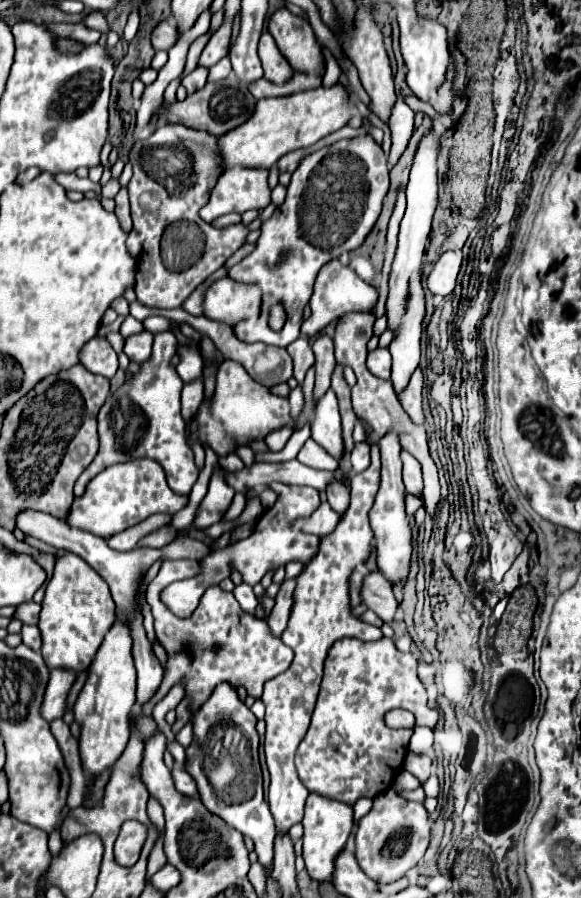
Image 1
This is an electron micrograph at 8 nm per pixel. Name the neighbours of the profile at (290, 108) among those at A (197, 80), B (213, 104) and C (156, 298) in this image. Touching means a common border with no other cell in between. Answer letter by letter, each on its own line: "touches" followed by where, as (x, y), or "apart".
A: apart
B: touches (241, 122)
C: touches (218, 153)

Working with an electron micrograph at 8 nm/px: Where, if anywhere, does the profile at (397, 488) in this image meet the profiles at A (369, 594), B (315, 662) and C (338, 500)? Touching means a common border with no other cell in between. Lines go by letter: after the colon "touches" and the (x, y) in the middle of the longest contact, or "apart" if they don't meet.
A: touches (385, 578)
B: touches (376, 495)
C: apart

